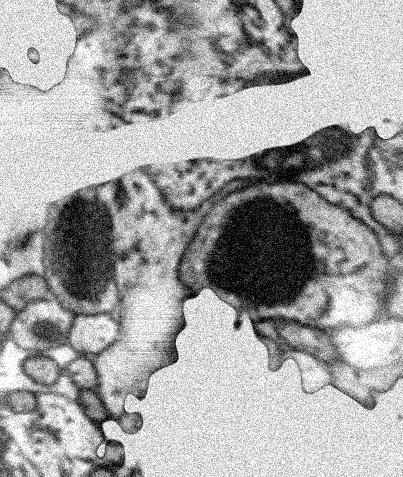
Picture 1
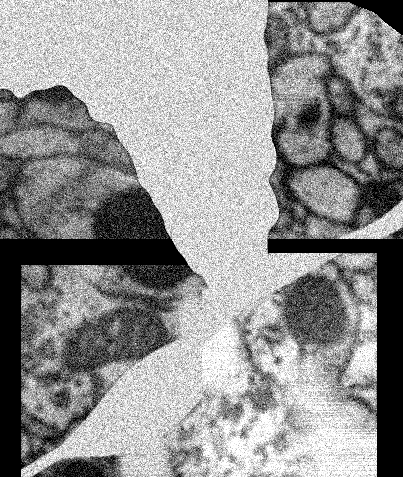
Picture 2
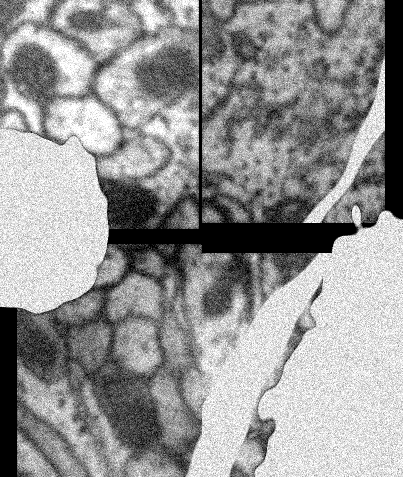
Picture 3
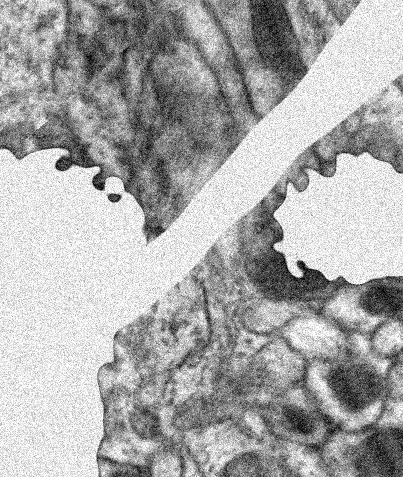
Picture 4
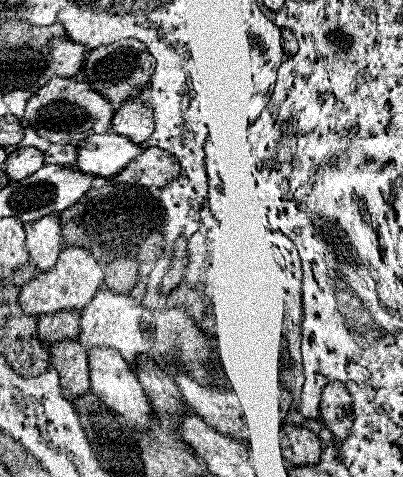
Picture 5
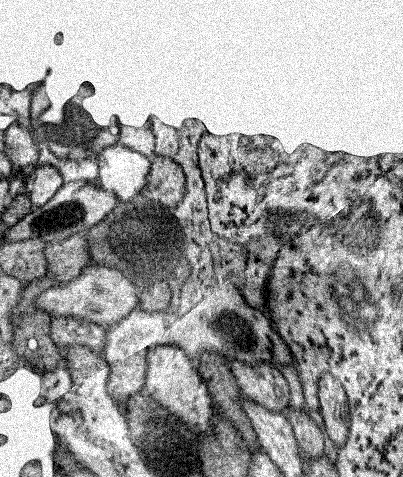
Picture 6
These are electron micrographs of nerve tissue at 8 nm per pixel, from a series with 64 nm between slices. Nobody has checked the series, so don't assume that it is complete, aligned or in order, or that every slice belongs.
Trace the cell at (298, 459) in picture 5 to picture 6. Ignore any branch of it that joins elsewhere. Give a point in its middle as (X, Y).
(309, 438)

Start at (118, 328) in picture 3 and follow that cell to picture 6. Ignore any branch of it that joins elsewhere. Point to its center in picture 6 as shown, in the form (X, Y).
(167, 375)

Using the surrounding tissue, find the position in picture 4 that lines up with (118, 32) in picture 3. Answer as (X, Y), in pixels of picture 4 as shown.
(284, 409)

